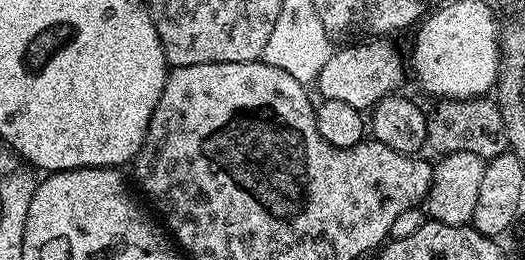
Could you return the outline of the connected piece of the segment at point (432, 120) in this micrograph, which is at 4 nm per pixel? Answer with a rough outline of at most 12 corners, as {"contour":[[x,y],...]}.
{"contour":[[490,98],[443,99],[427,115],[438,154],[507,151],[504,118]]}

